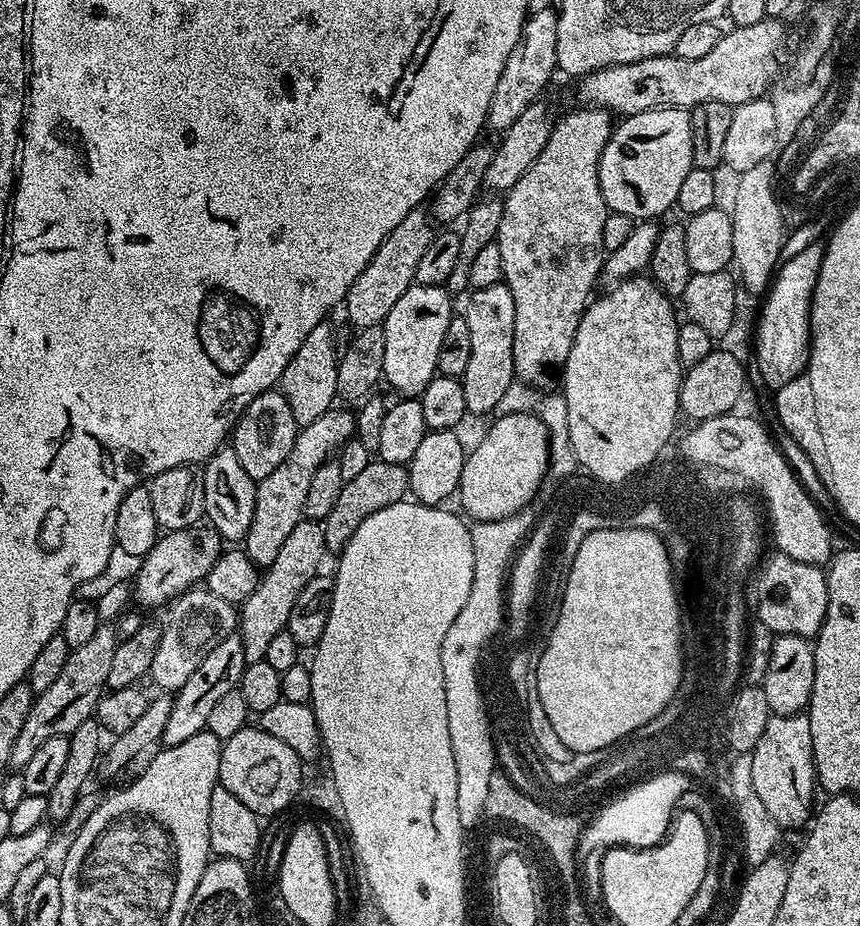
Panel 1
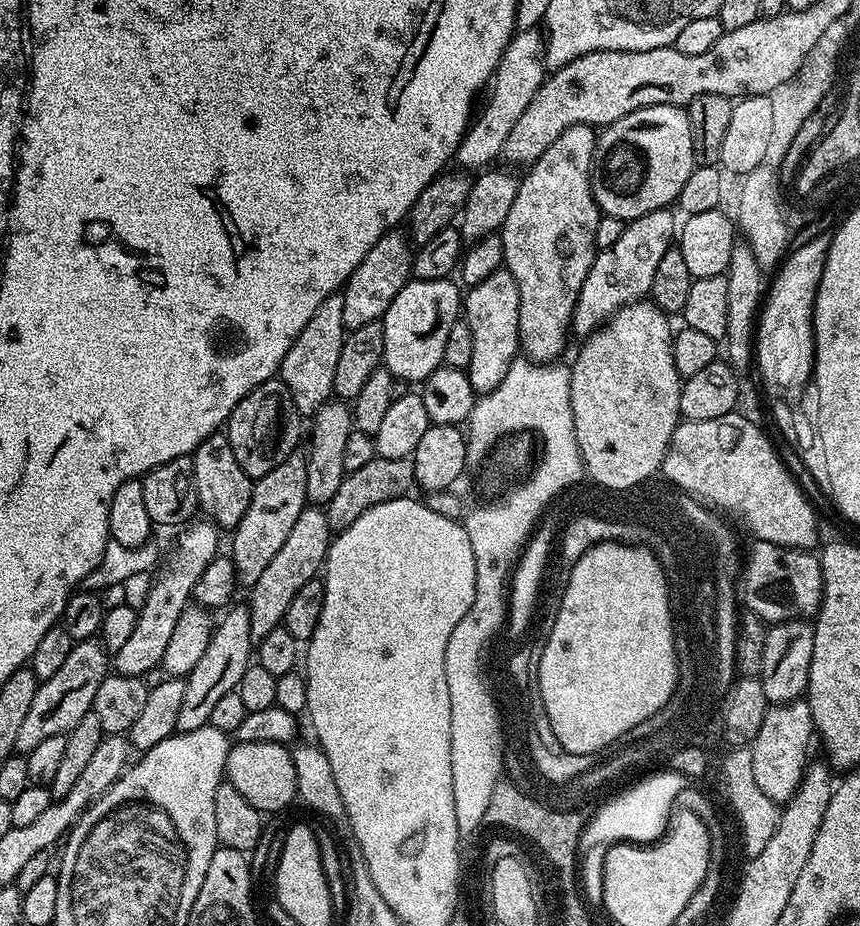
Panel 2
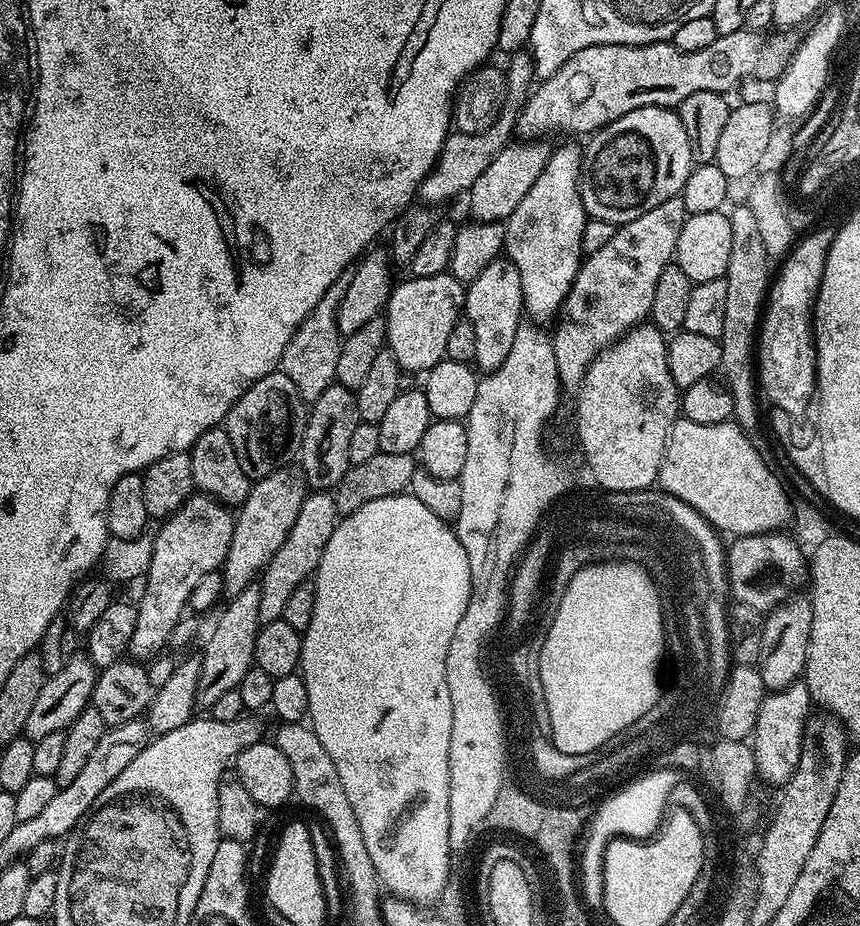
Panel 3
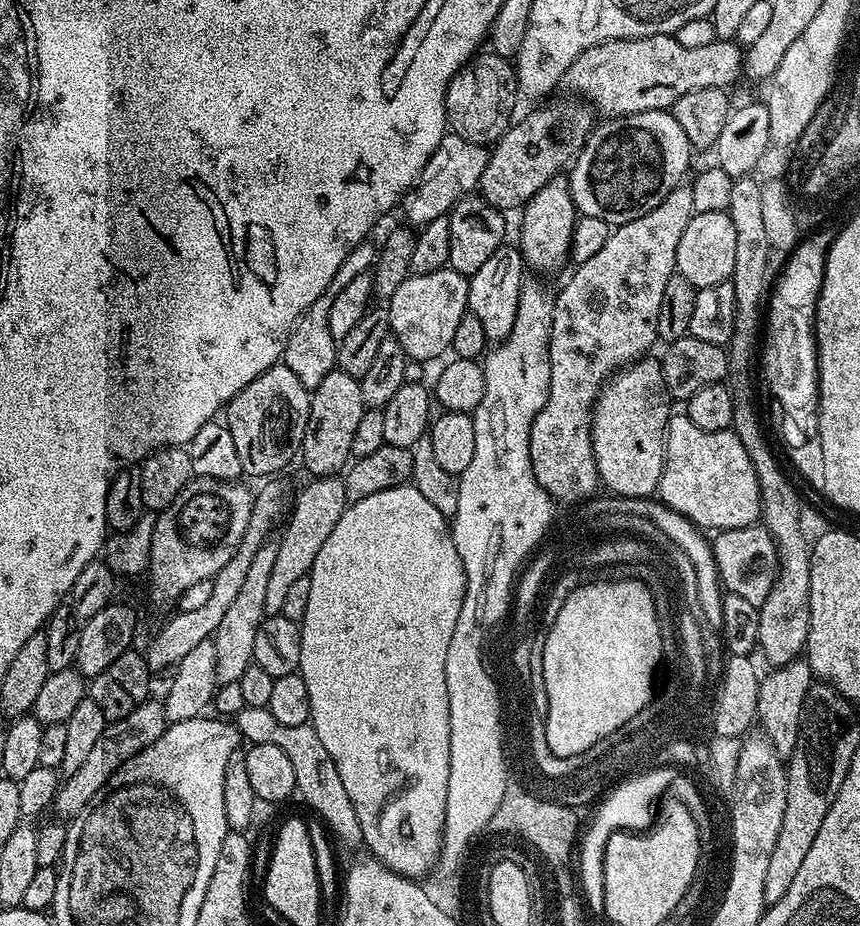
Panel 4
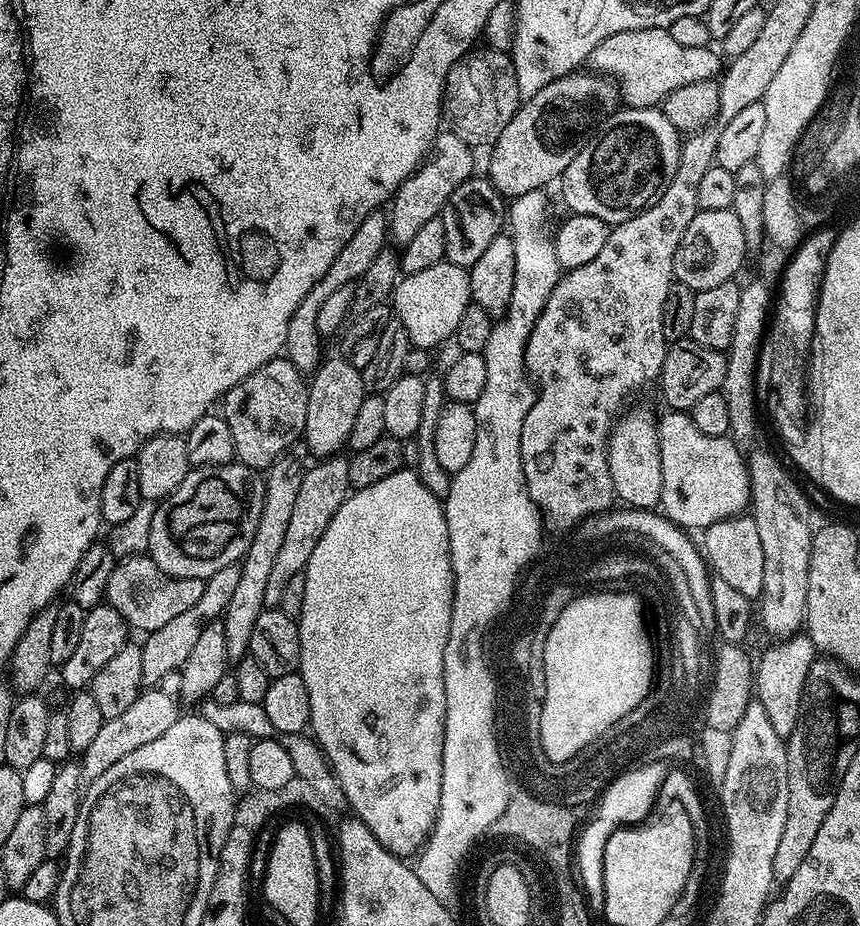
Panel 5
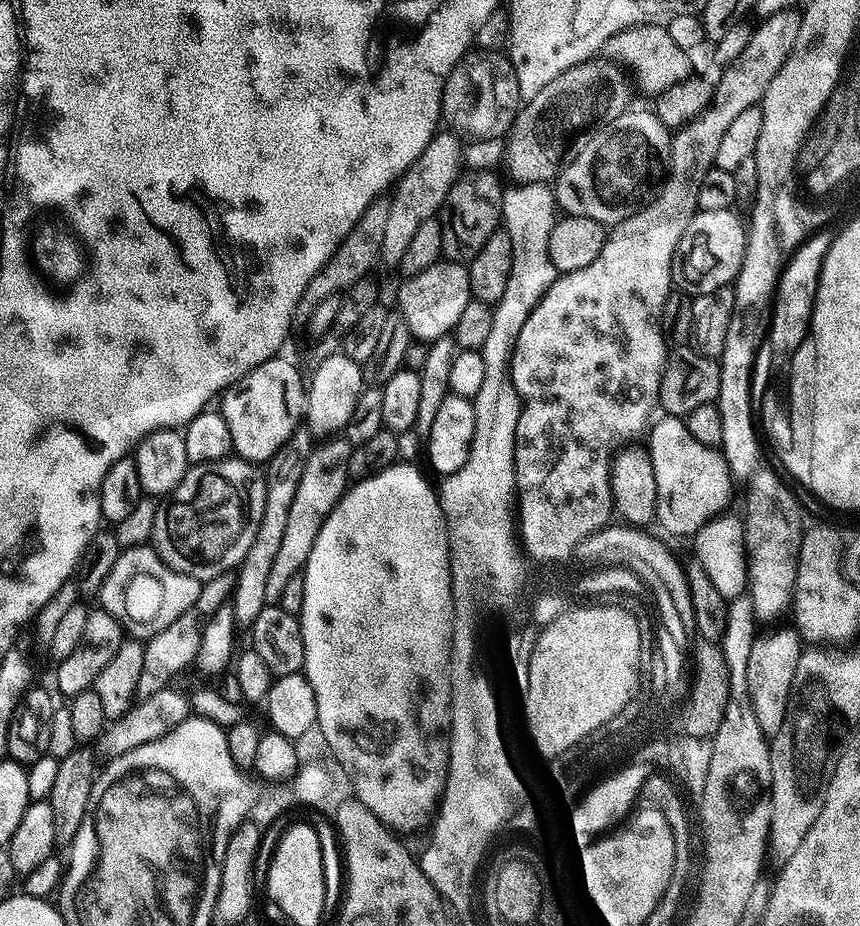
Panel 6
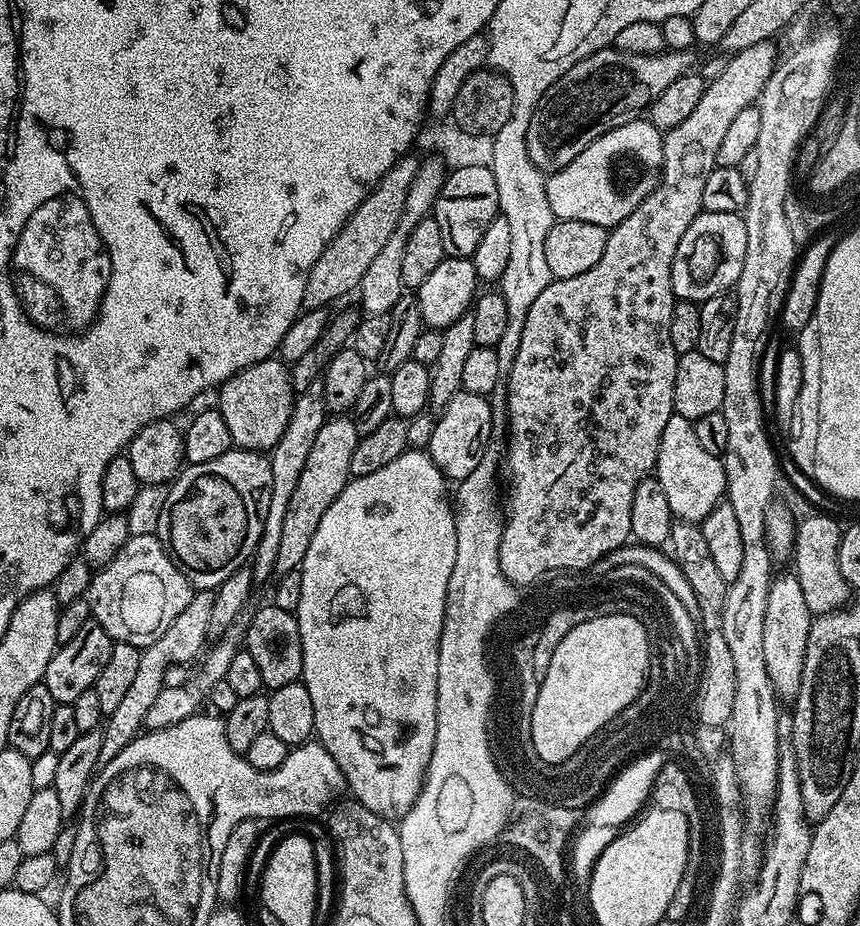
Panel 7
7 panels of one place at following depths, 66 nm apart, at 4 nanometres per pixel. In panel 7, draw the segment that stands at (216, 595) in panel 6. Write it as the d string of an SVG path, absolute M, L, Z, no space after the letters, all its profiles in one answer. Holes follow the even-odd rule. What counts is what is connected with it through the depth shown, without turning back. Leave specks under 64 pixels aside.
M193 591L186 610L182 610L182 614L178 614L178 618L174 618L174 622L170 622L166 634L162 634L162 638L158 638L158 642L142 649L134 682L123 696L118 710L107 713L106 723L103 725L104 741L100 755L101 765L110 763L127 744L141 735L146 714L150 714L150 706L158 699L158 694L165 687L166 670L170 670L172 664L191 665L192 659L196 655L197 659L205 651L210 640L210 613L212 613L213 607L214 591Z

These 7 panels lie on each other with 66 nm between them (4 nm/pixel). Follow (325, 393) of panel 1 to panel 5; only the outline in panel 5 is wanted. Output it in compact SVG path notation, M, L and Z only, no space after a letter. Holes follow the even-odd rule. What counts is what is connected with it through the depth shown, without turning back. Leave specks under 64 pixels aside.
M373 214L366 217L362 226L354 230L354 238L350 238L350 242L346 242L342 250L338 250L338 258L334 258L330 270L326 270L326 274L322 274L322 278L318 278L318 282L310 288L310 294L306 294L302 302L298 302L298 310L294 310L288 327L286 358L301 374L314 373L322 363L322 337L318 330L318 312L322 310L322 302L326 302L326 298L330 298L334 290L342 290L342 286L347 284L355 285L364 272L374 266L374 258L378 258L378 254L385 251L384 239L387 241L389 236L389 221L383 215L380 217L380 214Z

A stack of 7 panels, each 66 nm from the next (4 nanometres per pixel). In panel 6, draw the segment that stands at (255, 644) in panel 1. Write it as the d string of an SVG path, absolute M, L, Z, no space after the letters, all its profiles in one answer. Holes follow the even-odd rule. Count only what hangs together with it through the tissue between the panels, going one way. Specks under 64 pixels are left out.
M328 438L317 443L308 455L306 470L302 470L302 482L298 482L298 494L294 494L294 503L290 506L282 546L274 558L269 576L266 577L266 605L279 605L286 582L303 573L310 558L310 550L314 550L314 541L318 539L318 530L322 530L326 518L350 487L348 463L352 450L353 446L348 440Z

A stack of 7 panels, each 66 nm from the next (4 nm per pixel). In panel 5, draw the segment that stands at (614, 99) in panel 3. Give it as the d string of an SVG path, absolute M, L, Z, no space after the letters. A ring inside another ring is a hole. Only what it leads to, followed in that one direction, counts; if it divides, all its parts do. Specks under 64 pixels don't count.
M643 28L622 30L598 42L592 51L590 64L597 73L616 81L627 107L651 108L678 90L678 86L690 86L690 82L709 79L710 73L721 71L722 63L718 57L712 56L708 60L708 68L712 72L708 72L704 65L704 55L706 52L703 48L687 48L674 42L666 28Z

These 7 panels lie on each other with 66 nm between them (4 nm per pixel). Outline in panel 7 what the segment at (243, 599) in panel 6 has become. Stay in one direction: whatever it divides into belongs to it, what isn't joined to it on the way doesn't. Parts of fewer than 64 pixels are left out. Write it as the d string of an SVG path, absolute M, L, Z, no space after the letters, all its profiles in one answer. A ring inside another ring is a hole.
M317 378L310 382L308 389L295 397L290 414L290 422L278 438L276 445L270 449L268 461L270 462L270 506L266 510L264 529L260 535L260 541L253 554L250 567L253 581L260 582L268 575L273 575L278 562L278 546L282 546L282 521L286 518L286 506L294 490L298 487L298 477L306 466L306 457L314 446L314 438L318 438L318 430L322 430L324 421L329 415L329 409L324 403L324 381Z

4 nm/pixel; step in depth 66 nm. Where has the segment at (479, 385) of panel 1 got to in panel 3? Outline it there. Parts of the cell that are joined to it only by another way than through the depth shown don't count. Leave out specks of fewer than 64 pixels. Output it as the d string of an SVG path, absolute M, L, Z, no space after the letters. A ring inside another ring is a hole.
M507 258L490 262L490 266L486 266L486 270L482 270L482 274L467 285L462 312L474 326L474 338L478 342L474 345L475 367L484 374L494 372L498 366L502 366L506 354L510 354L510 346L514 346L514 338L525 315L522 278L514 262Z

